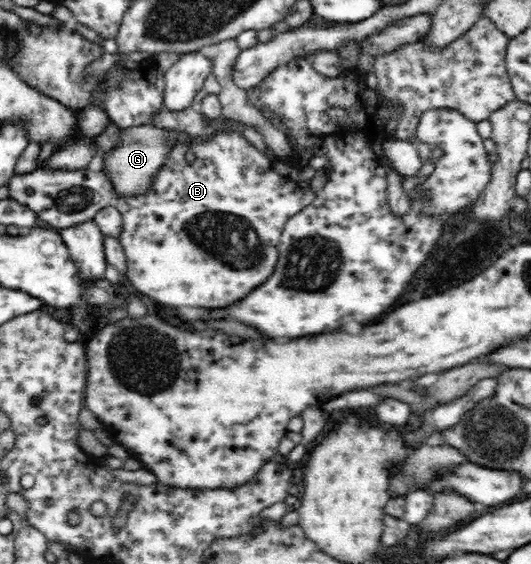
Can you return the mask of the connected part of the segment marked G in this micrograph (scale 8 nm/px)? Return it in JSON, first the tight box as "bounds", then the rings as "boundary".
{"bounds":[102,124,177,197],"boundary":[[[153,124],[120,128],[120,144],[105,152],[102,159],[102,171],[108,177],[116,197],[147,193],[151,179],[156,177],[157,171],[169,156],[169,151],[174,148],[175,139],[177,139],[175,130],[163,130]]]}

